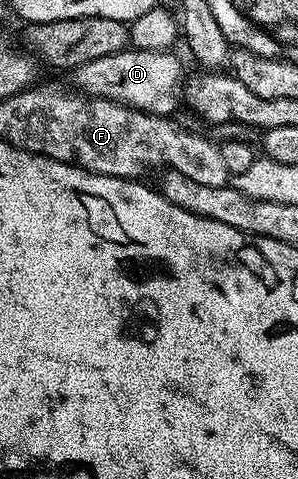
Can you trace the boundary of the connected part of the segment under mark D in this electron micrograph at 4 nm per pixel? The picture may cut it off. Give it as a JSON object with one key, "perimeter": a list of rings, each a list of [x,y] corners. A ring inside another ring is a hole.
{"perimeter":[[[126,48],[115,52],[111,56],[99,56],[99,60],[91,60],[87,64],[78,66],[72,71],[76,89],[99,98],[112,98],[115,102],[123,102],[126,106],[133,106],[137,110],[146,110],[148,114],[172,115],[173,109],[183,102],[183,91],[187,81],[185,66],[176,58],[176,53],[167,50],[139,50]]]}

